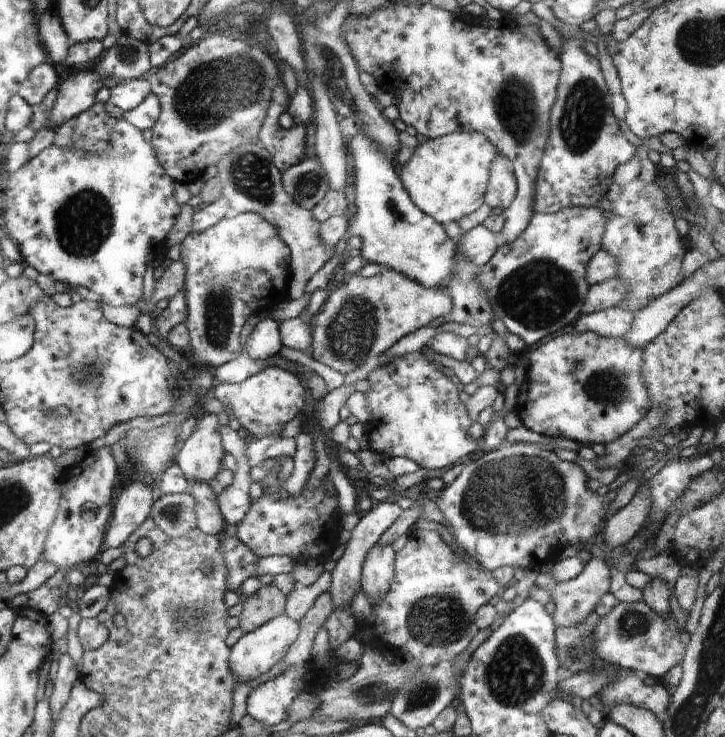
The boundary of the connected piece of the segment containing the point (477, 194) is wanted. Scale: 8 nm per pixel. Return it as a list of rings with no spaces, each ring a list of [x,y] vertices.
[[[472,131],[455,132],[418,144],[408,161],[404,165],[397,165],[397,173],[404,190],[408,192],[408,196],[421,212],[430,216],[440,225],[444,222],[449,224],[478,210],[485,203],[484,194],[488,187],[488,178],[490,178],[490,166],[498,154],[496,146],[493,146],[492,142],[488,142],[482,134]]]

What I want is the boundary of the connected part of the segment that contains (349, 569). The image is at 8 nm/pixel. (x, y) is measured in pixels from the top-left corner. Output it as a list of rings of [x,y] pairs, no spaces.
[[[389,502],[375,503],[371,506],[370,510],[360,515],[360,522],[354,526],[352,536],[346,545],[344,555],[337,561],[334,570],[331,572],[331,586],[328,592],[332,594],[334,600],[334,608],[340,608],[342,604],[350,604],[354,596],[361,590],[361,569],[366,558],[366,552],[370,552],[370,548],[377,544],[382,537],[382,534],[392,524],[398,516],[402,515],[404,508],[398,504]]]

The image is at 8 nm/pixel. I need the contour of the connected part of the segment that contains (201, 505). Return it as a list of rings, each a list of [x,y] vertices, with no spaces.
[[[190,480],[189,483],[190,488],[192,488],[189,494],[192,494],[192,498],[196,502],[194,512],[196,512],[196,524],[199,533],[222,537],[226,524],[224,524],[224,518],[218,508],[217,495],[206,482]]]

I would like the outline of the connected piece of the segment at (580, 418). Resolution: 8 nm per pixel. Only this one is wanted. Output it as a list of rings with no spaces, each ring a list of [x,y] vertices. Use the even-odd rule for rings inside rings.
[[[567,329],[527,356],[526,379],[518,390],[514,411],[522,425],[531,431],[551,438],[574,440],[586,447],[606,445],[638,424],[650,409],[650,399],[640,374],[642,349],[628,346],[622,338],[598,336],[592,332],[576,334]]]

